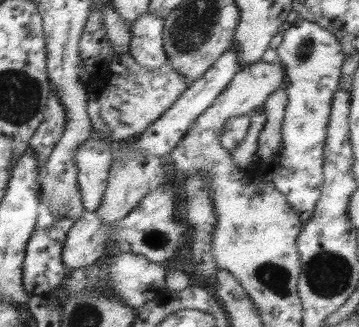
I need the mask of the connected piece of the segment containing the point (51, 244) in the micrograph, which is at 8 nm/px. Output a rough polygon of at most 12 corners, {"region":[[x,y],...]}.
{"region":[[63,223],[35,231],[23,288],[39,296],[65,279]]}

